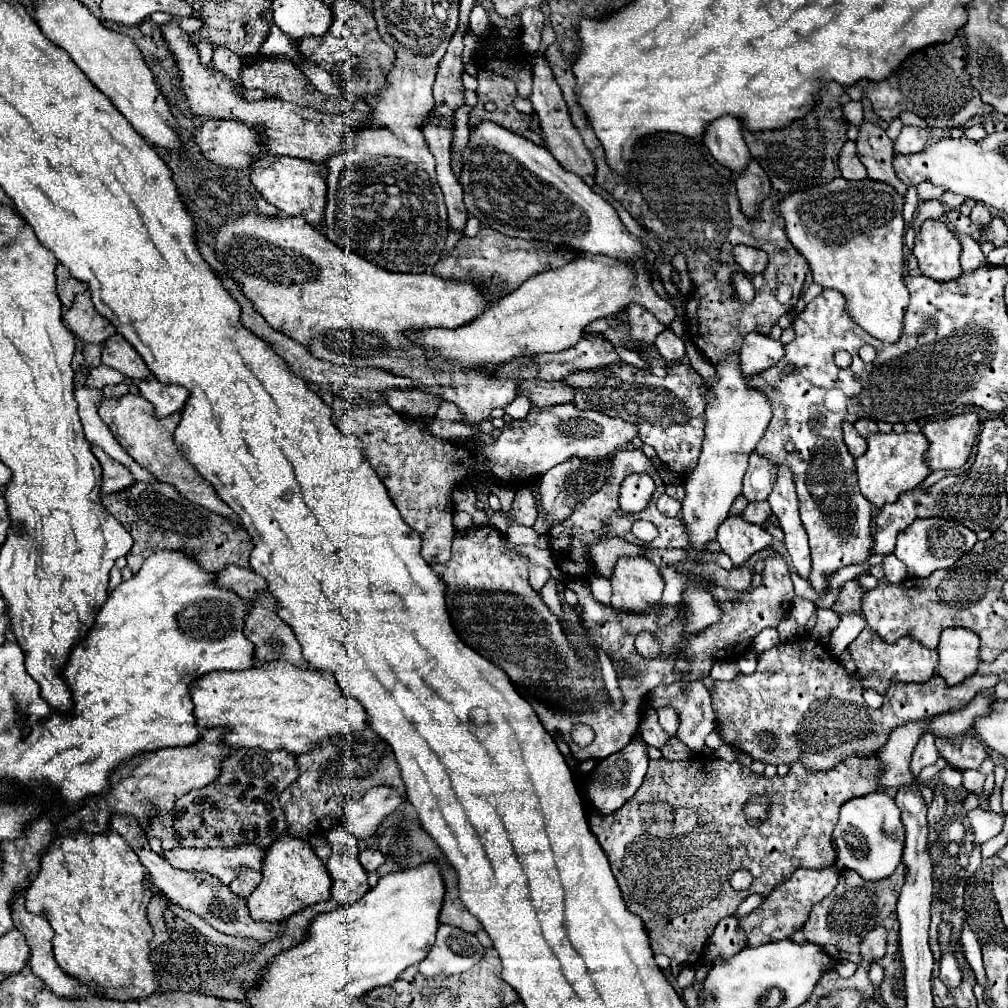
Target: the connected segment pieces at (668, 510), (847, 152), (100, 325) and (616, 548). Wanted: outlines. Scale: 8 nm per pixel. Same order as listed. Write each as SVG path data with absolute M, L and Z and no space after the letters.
M663 494L663 496L659 496L659 500L657 500L657 508L659 508L659 512L663 512L665 516L679 516L679 512L681 512L681 502L675 500L675 498L671 498L671 496L667 496L667 494Z
M847 140L843 144L843 148L841 148L839 170L841 170L841 176L847 178L847 180L863 180L863 178L867 178L867 170L865 170L865 166L857 158L853 140Z
M89 290L75 298L73 306L63 314L63 322L77 338L87 344L103 344L109 336L115 334L111 322L107 322L105 328L105 318L95 312Z
M617 536L595 538L591 542L589 550L591 550L591 558L593 558L595 568L605 578L611 578L611 572L617 564L617 558L621 558L621 556L641 556L643 554L639 546L629 544L627 540L617 538Z

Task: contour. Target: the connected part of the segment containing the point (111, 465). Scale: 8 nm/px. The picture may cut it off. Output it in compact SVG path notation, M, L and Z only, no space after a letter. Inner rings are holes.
M93 446L91 450L103 468L103 486L101 486L103 494L113 494L119 488L127 488L135 482L133 474L123 464L119 464L111 456L107 456L99 446Z

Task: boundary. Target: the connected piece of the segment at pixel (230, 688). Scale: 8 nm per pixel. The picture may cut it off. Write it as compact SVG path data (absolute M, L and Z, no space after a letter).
M275 660L269 664L253 666L239 672L211 672L189 686L191 700L195 704L195 722L199 728L225 728L223 742L231 748L253 748L259 746L263 750L287 750L291 754L303 754L311 750L313 744L321 742L323 738L335 736L335 734L351 734L359 728L365 728L369 724L369 718L363 710L363 706L347 696L337 680L329 672L321 670L299 670L293 668L293 664L287 664L283 660Z

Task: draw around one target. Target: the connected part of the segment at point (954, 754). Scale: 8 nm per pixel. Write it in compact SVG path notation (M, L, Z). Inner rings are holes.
M965 736L963 744L953 744L949 740L937 740L935 746L939 750L939 756L943 756L949 762L949 766L957 770L979 768L979 764L987 756L985 748L971 736Z

